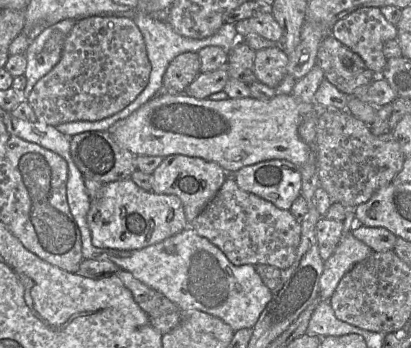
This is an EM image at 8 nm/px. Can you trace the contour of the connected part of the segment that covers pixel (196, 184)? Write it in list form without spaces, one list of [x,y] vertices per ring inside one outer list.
[[[181,154],[165,157],[151,175],[152,192],[176,195],[181,200],[188,226],[213,199],[227,178],[227,172],[216,162]]]

